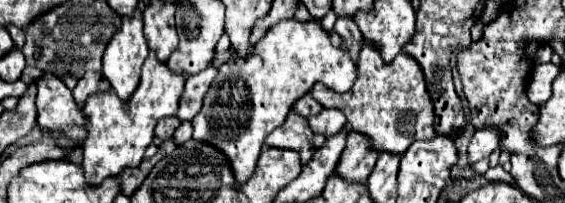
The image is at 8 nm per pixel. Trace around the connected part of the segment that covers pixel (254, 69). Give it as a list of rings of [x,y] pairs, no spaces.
[[[296,19],[282,21],[254,45],[254,51],[244,61],[232,59],[218,69],[210,91],[204,95],[200,113],[192,119],[192,139],[210,143],[222,151],[236,181],[244,185],[256,169],[264,139],[286,121],[288,111],[302,95],[316,83],[322,83],[336,93],[344,93],[352,87],[354,79],[356,67],[348,53],[334,47],[328,33],[320,29],[314,19],[308,23]]]

